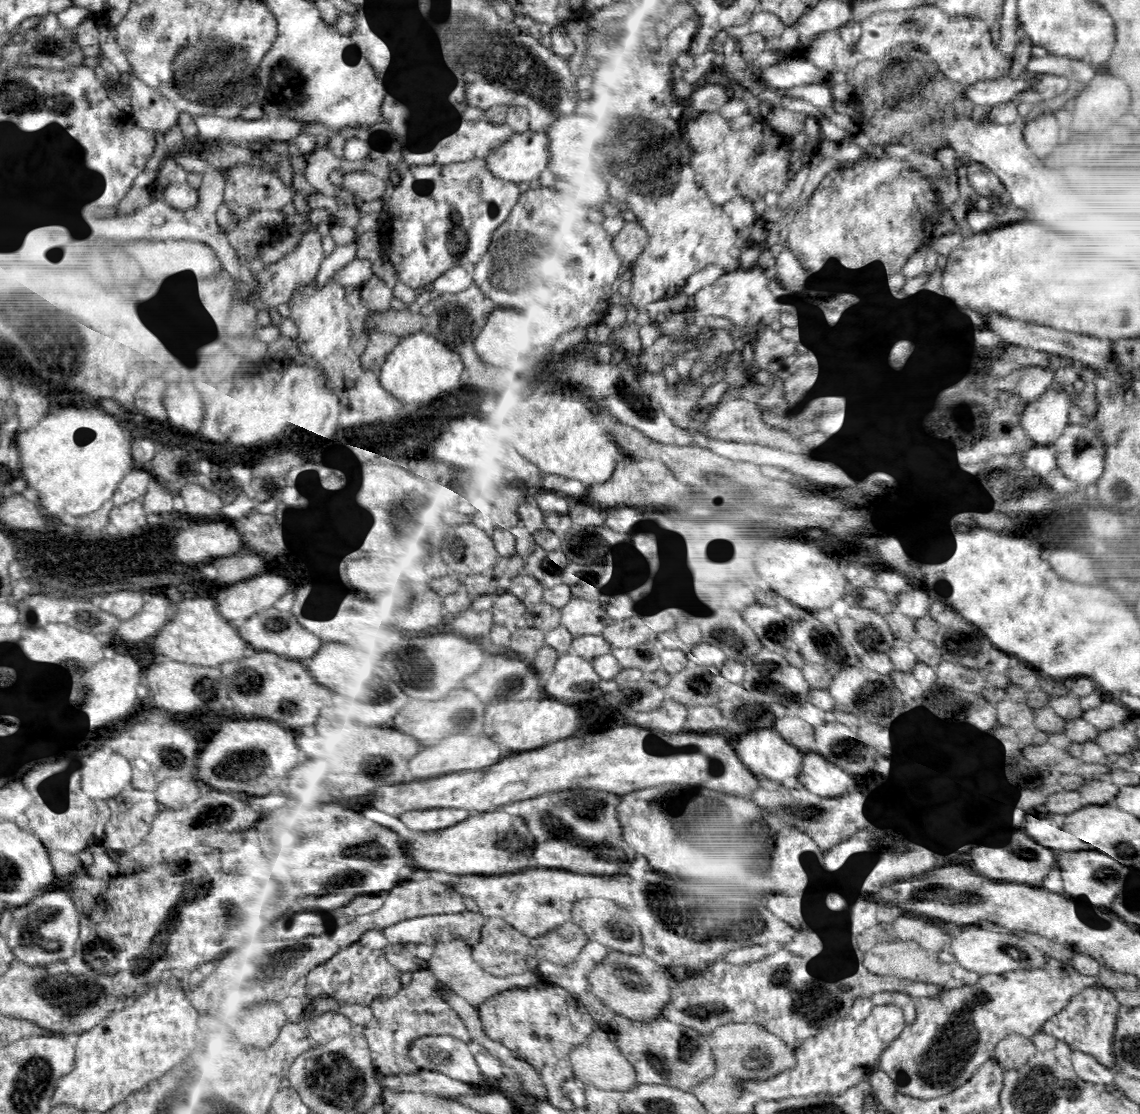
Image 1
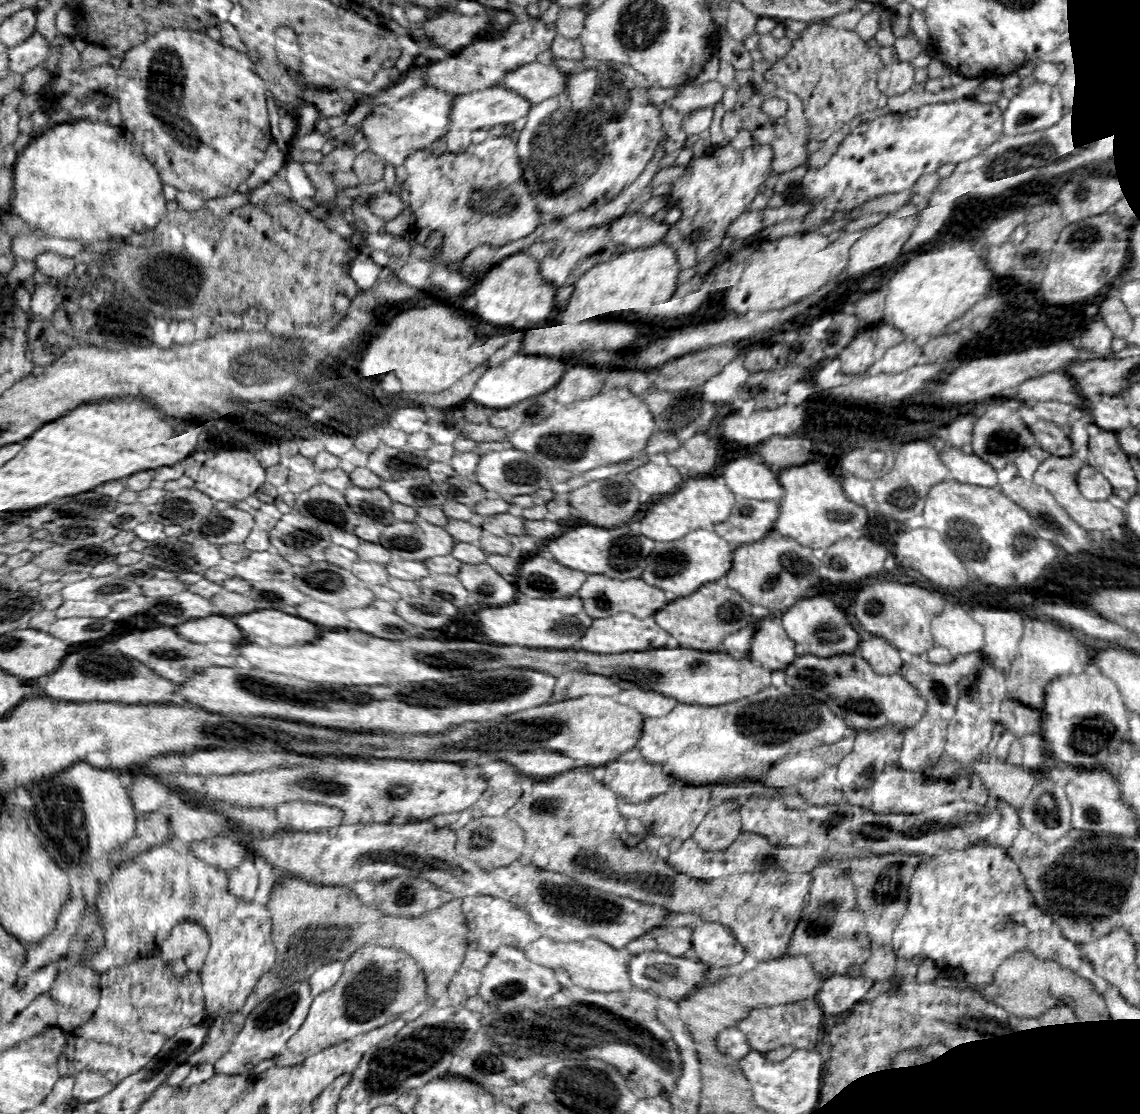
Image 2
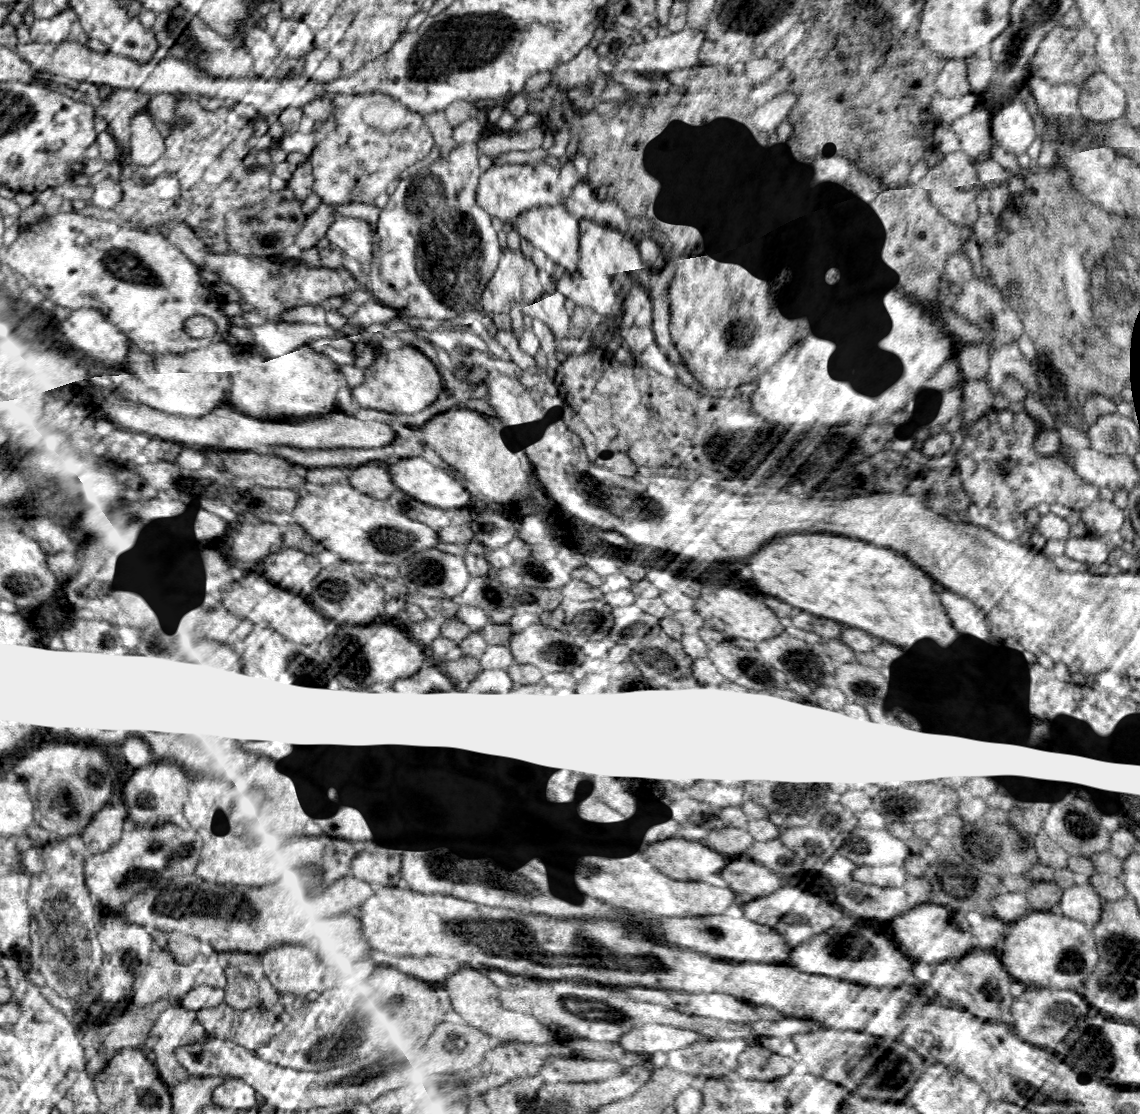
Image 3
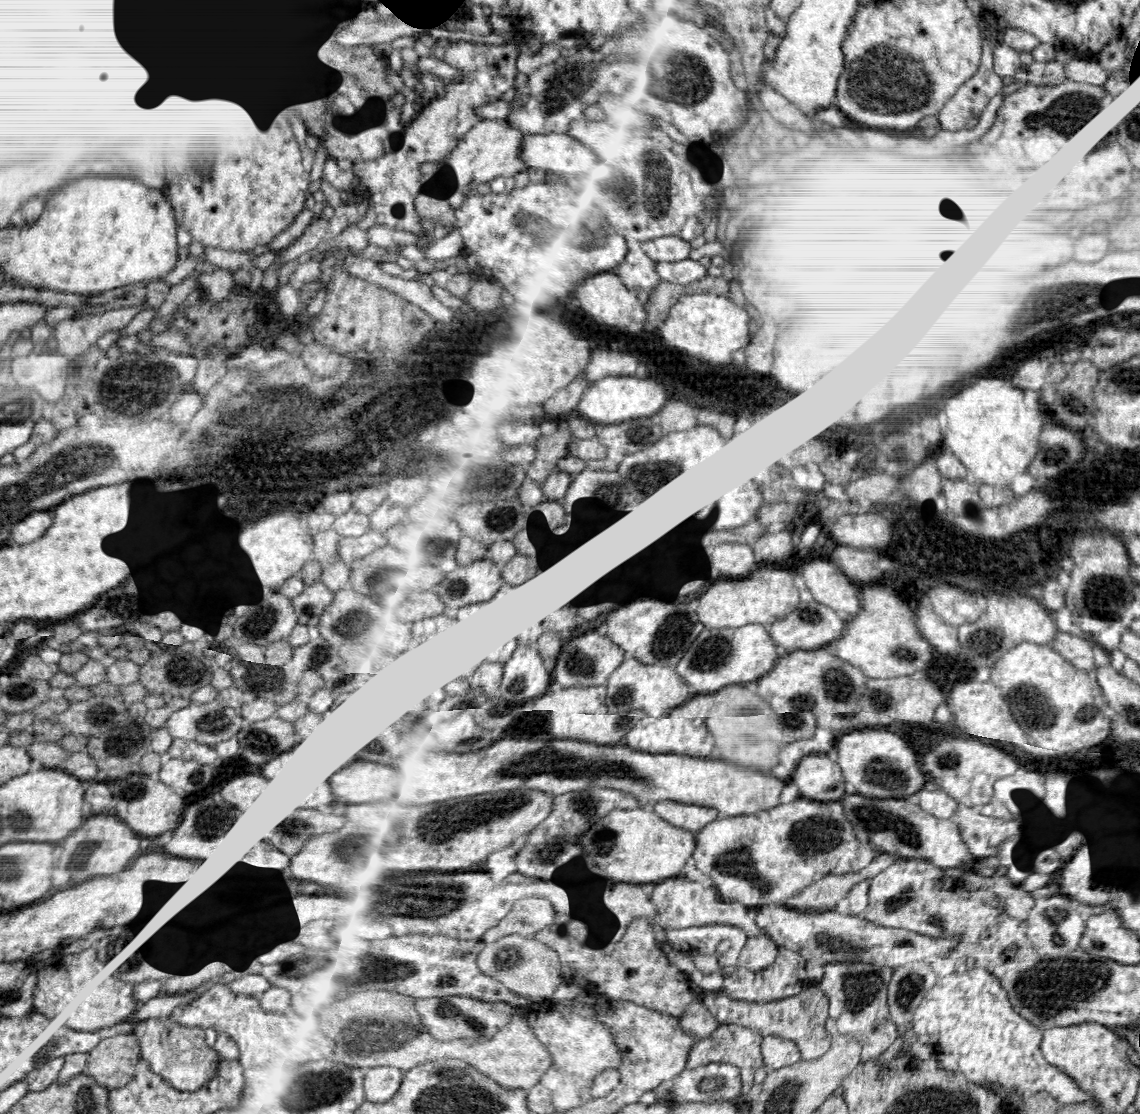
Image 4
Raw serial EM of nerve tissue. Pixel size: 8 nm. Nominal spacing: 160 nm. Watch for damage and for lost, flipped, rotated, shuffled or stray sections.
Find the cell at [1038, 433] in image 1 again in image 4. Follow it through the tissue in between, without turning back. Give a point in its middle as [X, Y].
[48, 375]

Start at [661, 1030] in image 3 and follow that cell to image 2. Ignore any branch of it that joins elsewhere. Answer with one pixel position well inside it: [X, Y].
[301, 817]

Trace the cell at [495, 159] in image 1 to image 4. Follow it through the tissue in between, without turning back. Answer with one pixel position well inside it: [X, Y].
[560, 155]

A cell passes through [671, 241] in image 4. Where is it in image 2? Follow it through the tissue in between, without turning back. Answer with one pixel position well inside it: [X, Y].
[591, 219]

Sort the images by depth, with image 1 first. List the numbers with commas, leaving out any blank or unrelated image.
1, 4, 2, 3

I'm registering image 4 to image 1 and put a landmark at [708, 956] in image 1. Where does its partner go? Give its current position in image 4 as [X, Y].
[426, 937]

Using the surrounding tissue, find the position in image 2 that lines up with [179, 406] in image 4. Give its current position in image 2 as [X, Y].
[160, 354]

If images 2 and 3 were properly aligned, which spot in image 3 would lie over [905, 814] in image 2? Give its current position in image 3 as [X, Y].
[77, 1004]

